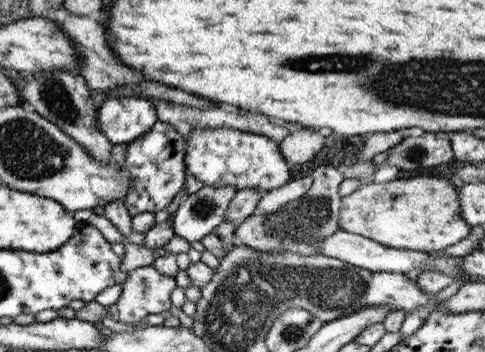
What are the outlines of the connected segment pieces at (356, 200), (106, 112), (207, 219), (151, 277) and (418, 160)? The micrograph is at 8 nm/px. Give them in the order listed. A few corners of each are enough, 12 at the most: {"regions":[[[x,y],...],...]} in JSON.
{"regions":[[[438,177],[355,187],[338,227],[433,253],[469,234]],[[107,96],[96,110],[112,145],[136,140],[157,120],[145,98]],[[203,185],[173,214],[189,246],[221,224],[233,187]],[[152,265],[127,273],[106,314],[137,324],[170,307],[174,278]],[[422,132],[388,148],[384,163],[400,170],[453,159],[449,138]]]}

